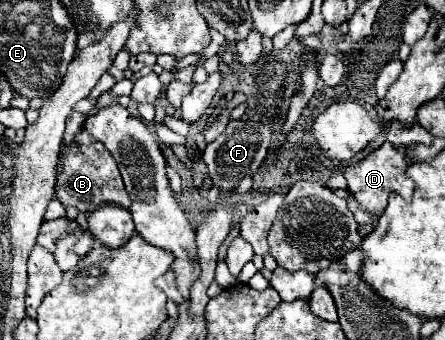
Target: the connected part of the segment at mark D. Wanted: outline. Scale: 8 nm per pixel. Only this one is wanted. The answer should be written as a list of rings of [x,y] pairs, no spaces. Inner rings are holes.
[[[384,142],[382,148],[372,152],[368,158],[364,158],[360,164],[344,168],[344,178],[348,182],[348,192],[358,200],[360,208],[366,210],[372,216],[380,216],[388,204],[388,196],[398,192],[406,202],[412,198],[414,182],[406,176],[406,168],[410,166],[408,160],[408,146],[396,146],[390,142]]]

